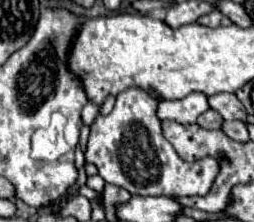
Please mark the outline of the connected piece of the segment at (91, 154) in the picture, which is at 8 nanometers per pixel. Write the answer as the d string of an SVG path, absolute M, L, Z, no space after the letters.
M138 87L118 93L112 113L108 117L98 115L90 127L90 141L84 153L86 163L94 163L98 167L98 175L106 183L118 185L132 195L206 195L218 173L216 159L206 157L194 163L180 159L174 147L162 135L156 105L158 99L150 97Z

